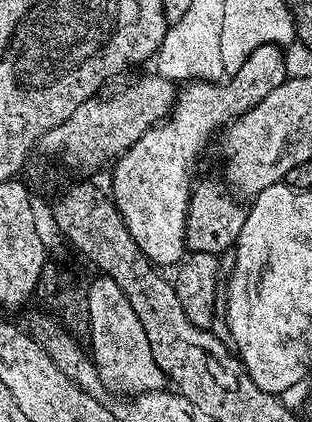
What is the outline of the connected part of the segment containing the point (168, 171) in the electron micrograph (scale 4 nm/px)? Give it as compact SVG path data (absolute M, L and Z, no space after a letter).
M279 44L258 46L258 50L249 54L246 62L242 62L242 67L237 72L231 73L223 81L225 84L221 88L216 85L219 83L208 78L185 83L176 93L176 102L168 114L168 119L146 130L146 134L142 134L142 138L138 138L134 146L130 146L122 155L117 156L111 165L111 168L113 167L112 188L110 187L112 200L126 222L126 230L130 230L130 238L138 242L142 254L146 254L146 258L153 264L176 266L184 259L186 255L184 246L186 210L192 197L194 181L198 176L196 159L207 150L211 140L213 143L218 130L231 124L242 114L246 114L246 110L258 106L258 102L262 102L262 98L266 98L270 90L278 90L278 86L282 86L286 78L284 52L285 49Z

